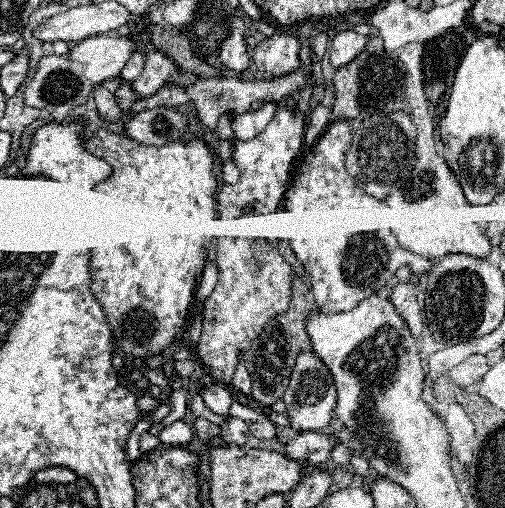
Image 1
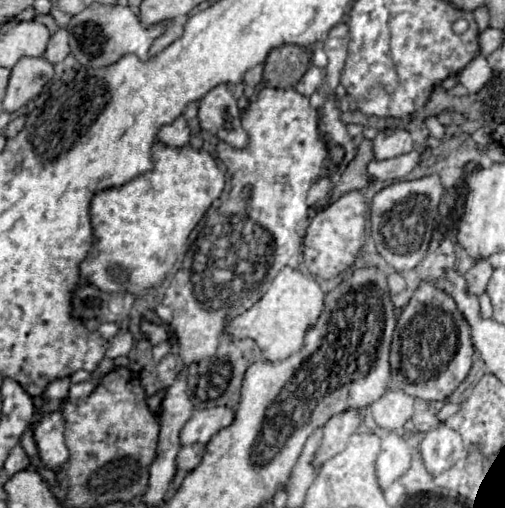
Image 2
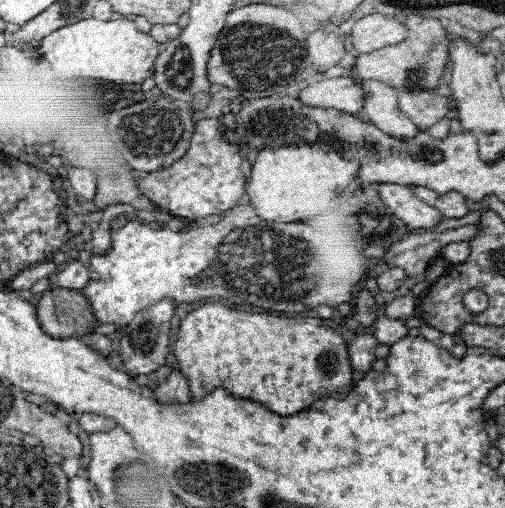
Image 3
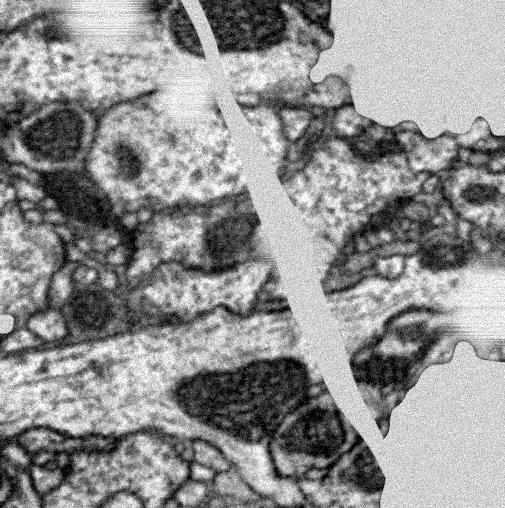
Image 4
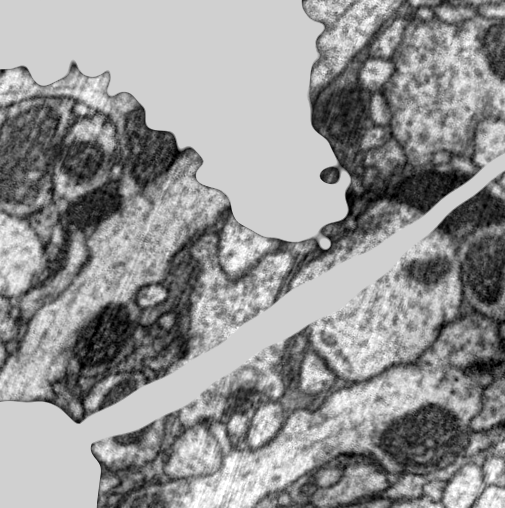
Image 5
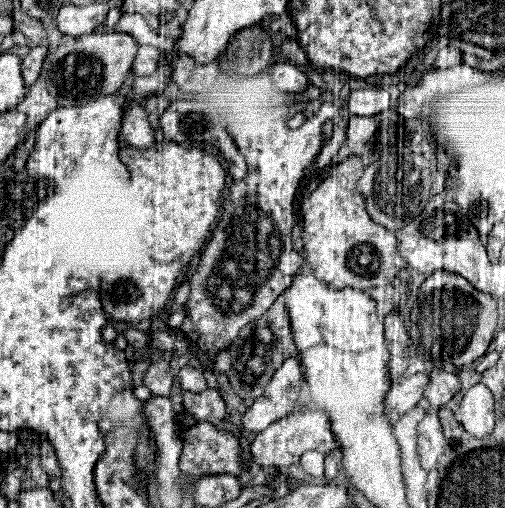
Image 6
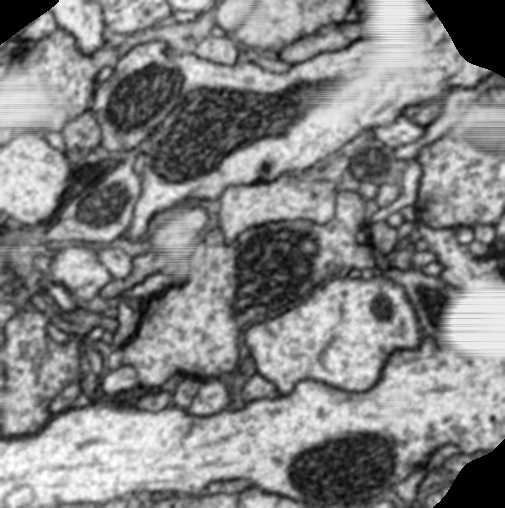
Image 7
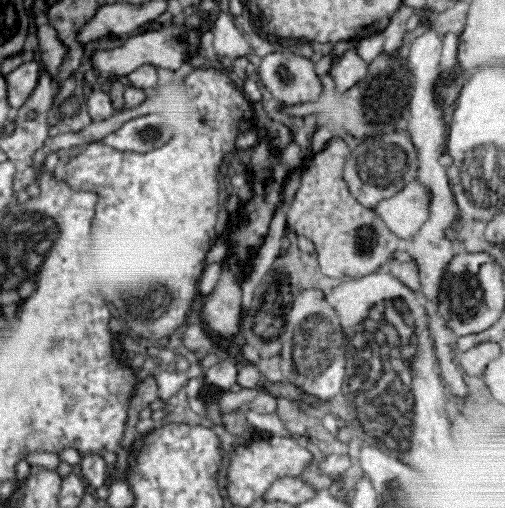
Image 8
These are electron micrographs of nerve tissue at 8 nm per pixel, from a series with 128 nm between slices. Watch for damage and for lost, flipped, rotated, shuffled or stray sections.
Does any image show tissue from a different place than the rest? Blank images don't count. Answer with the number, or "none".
none

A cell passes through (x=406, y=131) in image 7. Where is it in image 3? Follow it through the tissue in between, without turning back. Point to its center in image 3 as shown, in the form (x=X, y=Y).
(x=403, y=200)

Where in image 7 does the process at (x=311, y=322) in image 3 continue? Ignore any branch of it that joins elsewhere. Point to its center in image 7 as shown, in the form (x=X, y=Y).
(x=344, y=333)

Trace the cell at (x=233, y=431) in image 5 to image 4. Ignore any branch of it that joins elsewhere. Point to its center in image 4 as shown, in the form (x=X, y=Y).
(x=377, y=132)

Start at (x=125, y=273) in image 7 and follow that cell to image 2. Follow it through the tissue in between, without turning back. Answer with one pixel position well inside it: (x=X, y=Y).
(x=394, y=168)

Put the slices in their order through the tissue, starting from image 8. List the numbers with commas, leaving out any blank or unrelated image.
8, 1, 6, 3, 2, 7, 4, 5

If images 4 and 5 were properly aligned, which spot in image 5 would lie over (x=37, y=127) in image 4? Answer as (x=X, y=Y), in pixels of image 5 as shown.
(x=496, y=251)

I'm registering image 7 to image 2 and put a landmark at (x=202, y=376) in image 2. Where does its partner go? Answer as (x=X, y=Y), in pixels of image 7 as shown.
(x=358, y=175)

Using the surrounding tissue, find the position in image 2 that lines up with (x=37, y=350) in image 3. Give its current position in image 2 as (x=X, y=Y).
(x=269, y=19)

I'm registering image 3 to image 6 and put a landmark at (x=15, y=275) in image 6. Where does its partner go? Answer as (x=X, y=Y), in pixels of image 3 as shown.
(x=338, y=477)

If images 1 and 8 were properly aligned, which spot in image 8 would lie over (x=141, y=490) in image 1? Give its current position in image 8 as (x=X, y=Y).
(x=141, y=476)

